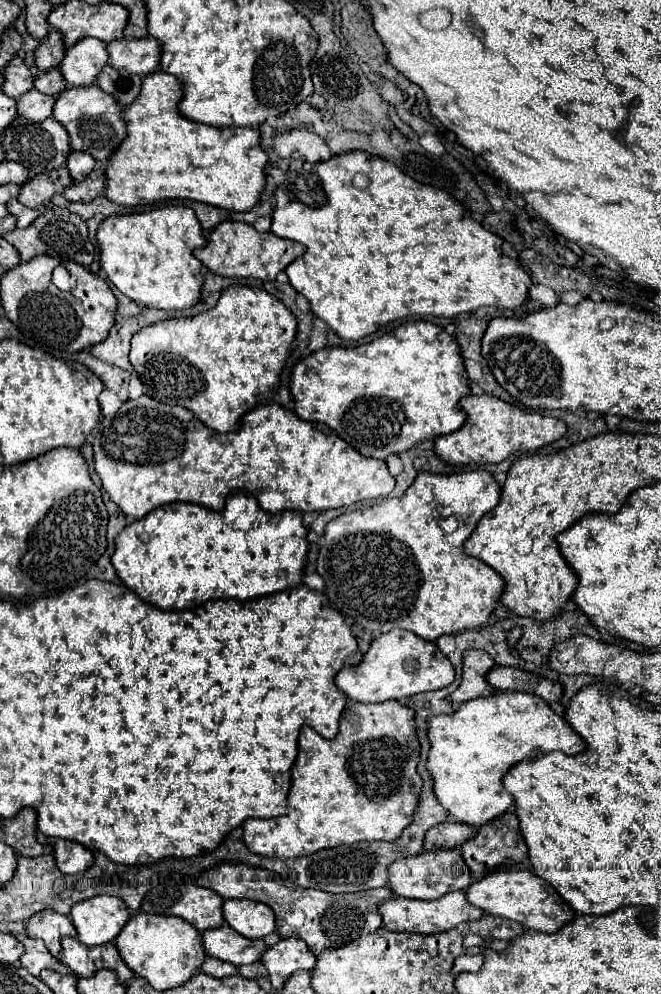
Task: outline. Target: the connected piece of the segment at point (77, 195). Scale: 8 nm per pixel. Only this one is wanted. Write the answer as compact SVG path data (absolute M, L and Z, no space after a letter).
M97 167L93 169L91 175L87 175L83 181L69 185L69 189L63 191L67 201L81 201L81 203L89 203L93 201L105 187L105 177L103 177L103 169Z

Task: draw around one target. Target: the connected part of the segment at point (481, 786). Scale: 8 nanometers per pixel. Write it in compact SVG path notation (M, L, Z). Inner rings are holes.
M493 693L489 697L479 697L469 703L463 703L451 715L435 715L427 719L427 735L429 735L429 755L427 755L427 771L433 779L433 793L441 807L449 813L451 819L459 823L467 823L473 827L481 827L497 815L505 813L513 805L513 797L505 793L501 777L507 769L521 759L533 759L539 753L563 751L567 755L575 755L581 751L583 743L579 735L565 723L561 715L557 715L545 701L539 701L537 695L531 693Z

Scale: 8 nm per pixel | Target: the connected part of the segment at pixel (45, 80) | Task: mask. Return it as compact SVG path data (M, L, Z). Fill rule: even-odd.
M49 69L45 73L39 73L35 77L35 89L45 93L45 95L57 95L59 91L65 89L65 79L61 77L59 69Z

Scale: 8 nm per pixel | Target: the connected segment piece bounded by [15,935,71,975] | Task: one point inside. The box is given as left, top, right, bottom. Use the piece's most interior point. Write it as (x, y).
(36, 958)

